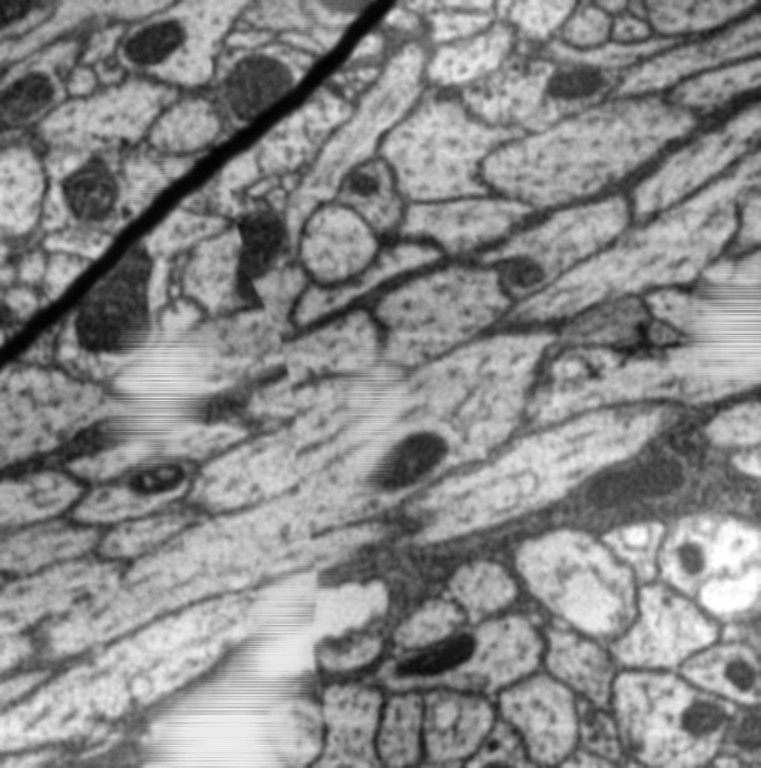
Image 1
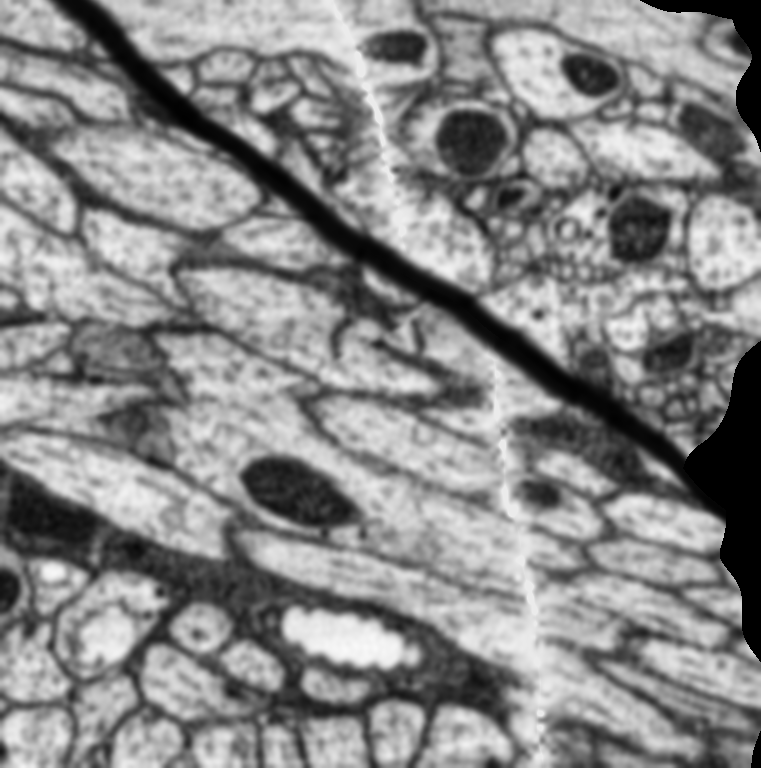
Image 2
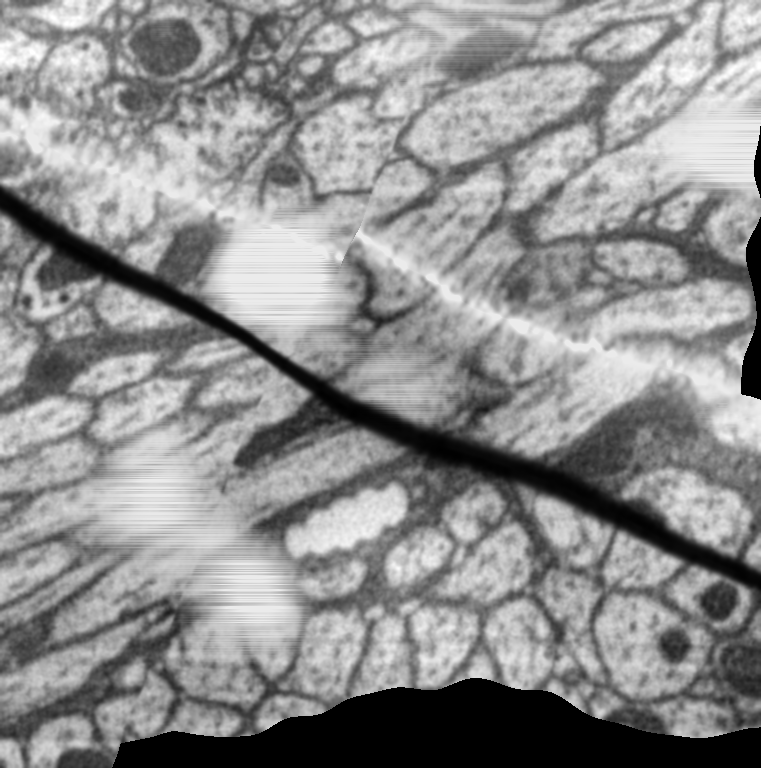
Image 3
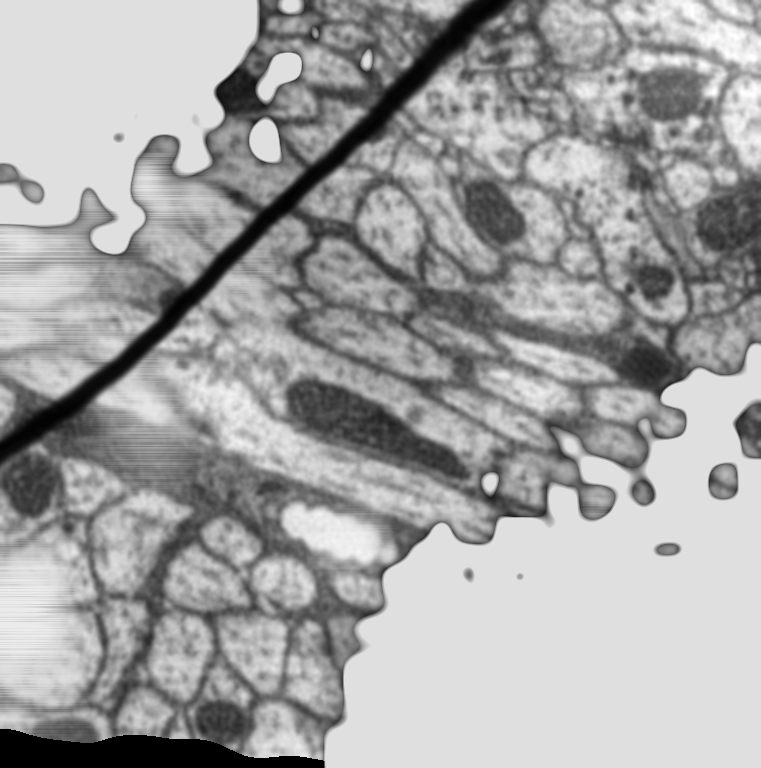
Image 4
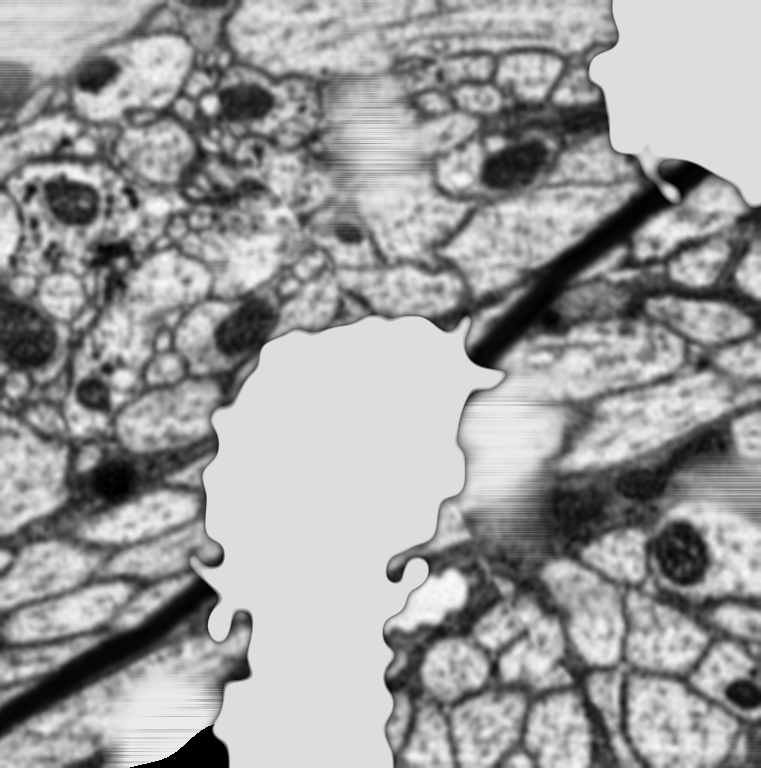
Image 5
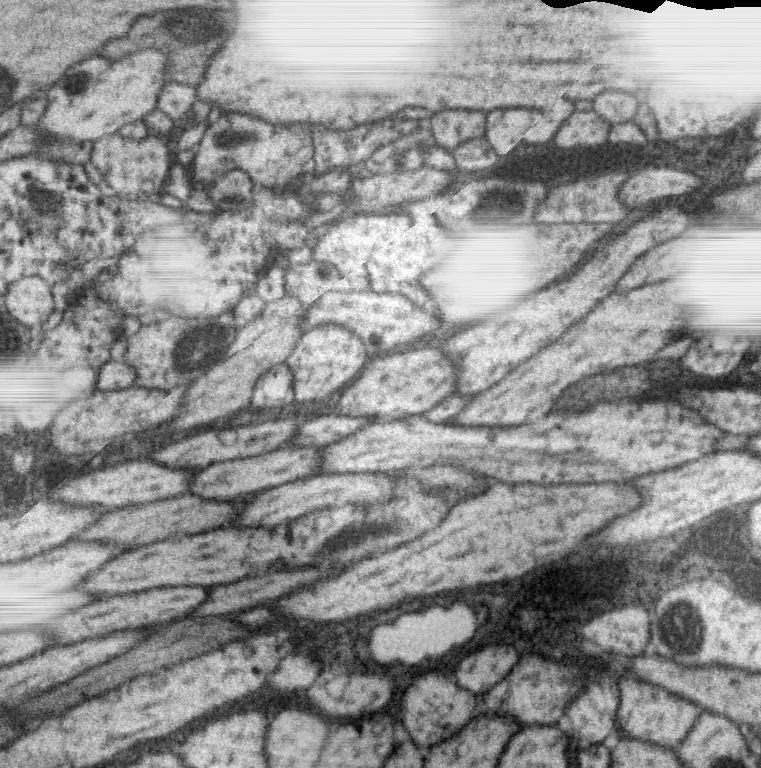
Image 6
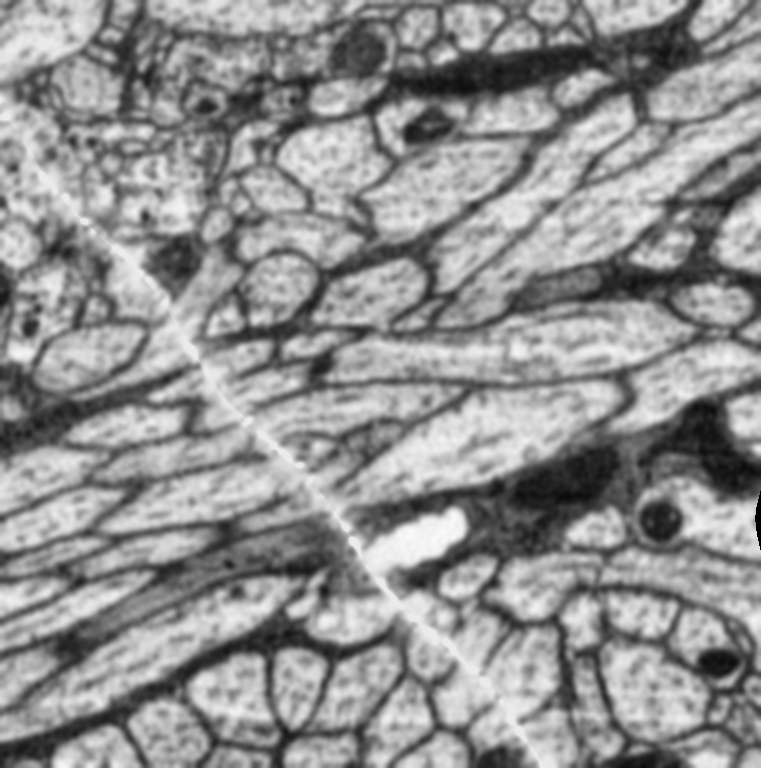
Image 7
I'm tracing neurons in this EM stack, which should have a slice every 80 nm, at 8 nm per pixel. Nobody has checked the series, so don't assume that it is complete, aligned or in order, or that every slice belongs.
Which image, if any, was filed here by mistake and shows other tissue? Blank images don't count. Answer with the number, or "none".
none

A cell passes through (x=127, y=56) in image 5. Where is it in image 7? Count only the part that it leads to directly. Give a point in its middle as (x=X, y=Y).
(x=47, y=25)

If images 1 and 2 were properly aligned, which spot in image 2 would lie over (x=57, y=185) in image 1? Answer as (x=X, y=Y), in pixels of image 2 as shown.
(x=667, y=220)

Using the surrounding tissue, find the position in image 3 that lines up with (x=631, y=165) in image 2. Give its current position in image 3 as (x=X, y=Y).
(x=4, y=71)

